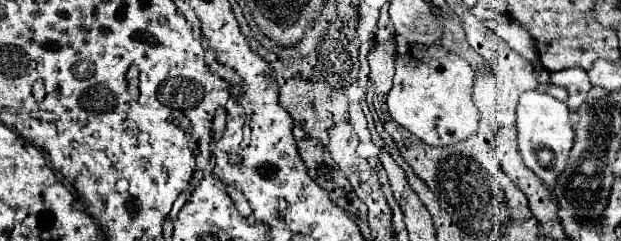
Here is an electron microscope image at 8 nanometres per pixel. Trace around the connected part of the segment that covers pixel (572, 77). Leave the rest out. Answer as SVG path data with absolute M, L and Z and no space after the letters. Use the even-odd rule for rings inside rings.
M565 69L565 71L551 73L551 79L559 79L559 85L565 85L565 89L569 93L567 105L569 105L571 111L577 111L581 101L587 99L587 93L591 89L587 71L583 71L583 69Z

